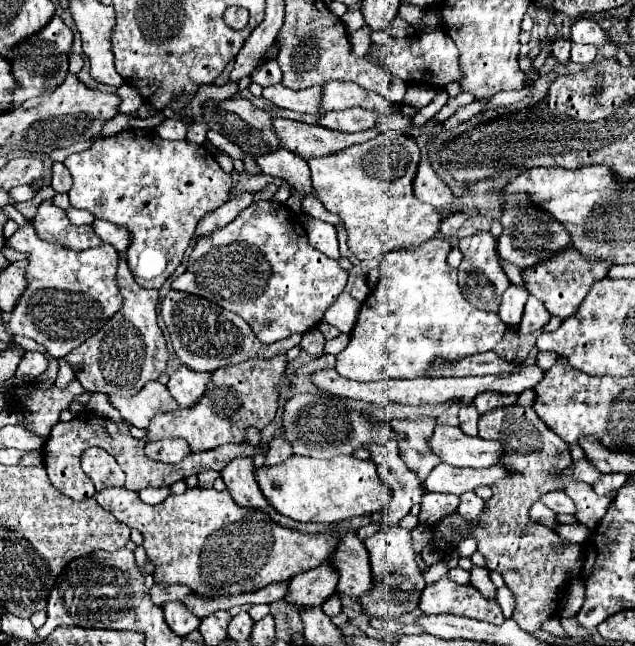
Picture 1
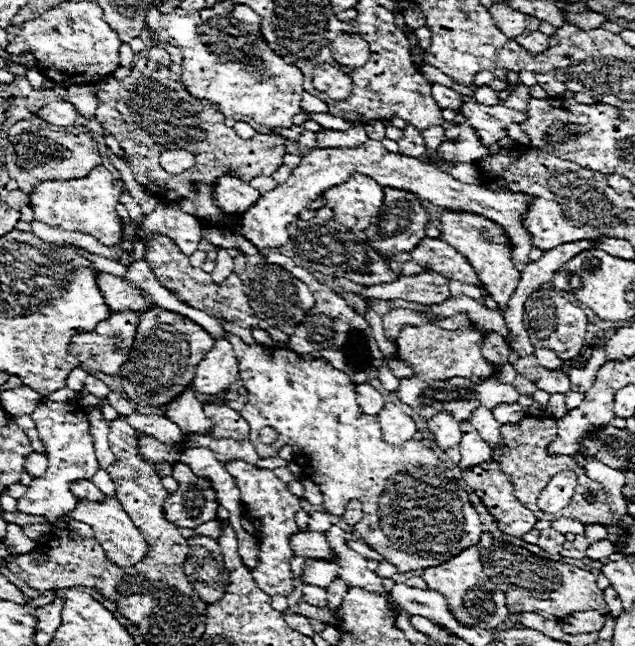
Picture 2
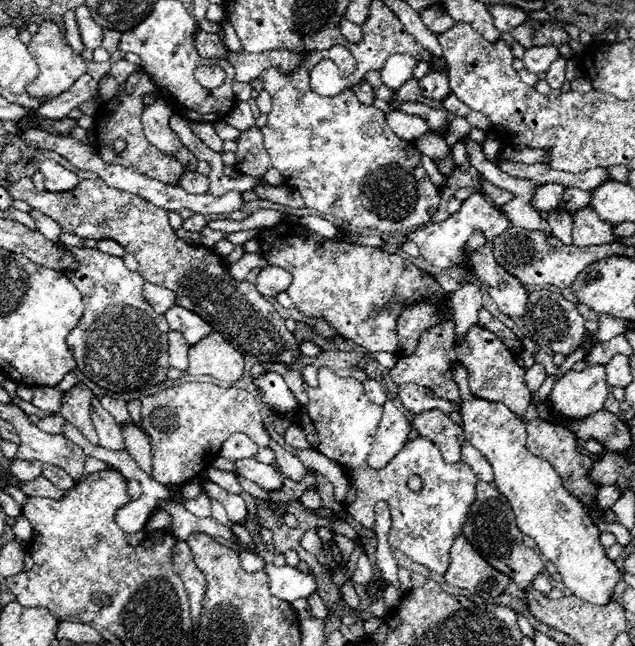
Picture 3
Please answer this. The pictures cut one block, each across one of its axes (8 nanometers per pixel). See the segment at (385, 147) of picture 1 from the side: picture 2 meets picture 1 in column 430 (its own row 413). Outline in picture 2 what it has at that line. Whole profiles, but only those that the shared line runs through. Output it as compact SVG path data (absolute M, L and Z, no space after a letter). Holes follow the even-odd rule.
M208 404L208 406L204 406L204 412L214 422L214 430L210 432L210 436L214 436L214 438L234 438L234 440L248 438L250 428L248 428L246 420L236 410L232 410L230 406Z

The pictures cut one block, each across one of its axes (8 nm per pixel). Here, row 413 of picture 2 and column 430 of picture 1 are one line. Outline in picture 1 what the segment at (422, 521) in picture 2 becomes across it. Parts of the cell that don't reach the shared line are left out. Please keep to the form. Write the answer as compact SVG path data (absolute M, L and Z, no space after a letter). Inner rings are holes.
M442 238L428 240L418 248L398 248L380 262L382 280L362 304L358 322L350 334L350 344L336 356L336 372L352 380L384 380L384 378L418 378L434 358L458 360L468 354L492 350L504 336L500 316L472 308L458 288L456 270L448 266L446 254L450 244Z

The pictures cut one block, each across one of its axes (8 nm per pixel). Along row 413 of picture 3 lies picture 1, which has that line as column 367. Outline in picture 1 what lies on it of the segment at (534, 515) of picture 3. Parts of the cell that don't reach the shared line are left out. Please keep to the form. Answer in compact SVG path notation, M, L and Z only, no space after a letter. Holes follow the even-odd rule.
M292 454L284 464L254 468L256 482L270 502L270 506L298 522L342 522L352 516L372 514L382 520L390 492L378 476L378 468L372 460L358 460L354 456L334 456L318 460L310 456Z

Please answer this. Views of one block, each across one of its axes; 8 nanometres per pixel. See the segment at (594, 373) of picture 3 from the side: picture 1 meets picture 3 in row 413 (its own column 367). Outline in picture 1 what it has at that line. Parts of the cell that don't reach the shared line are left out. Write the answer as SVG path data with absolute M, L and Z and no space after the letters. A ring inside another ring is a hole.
M352 532L344 534L332 554L332 562L340 572L336 590L346 596L366 596L372 590L372 568L368 552L360 538Z

